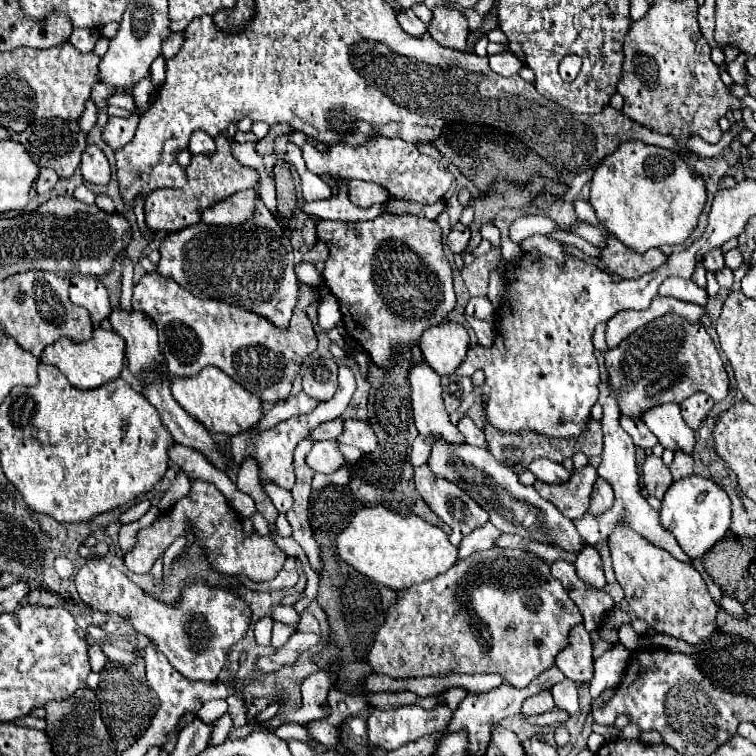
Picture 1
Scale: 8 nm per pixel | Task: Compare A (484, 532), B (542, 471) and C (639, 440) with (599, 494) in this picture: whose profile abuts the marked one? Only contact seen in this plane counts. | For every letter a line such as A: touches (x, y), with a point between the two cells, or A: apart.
A: apart
B: apart
C: apart

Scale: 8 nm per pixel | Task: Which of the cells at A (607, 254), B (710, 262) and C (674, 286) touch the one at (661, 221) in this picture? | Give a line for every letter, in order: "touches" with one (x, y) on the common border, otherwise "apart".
A: touches (629, 247)
B: apart
C: apart

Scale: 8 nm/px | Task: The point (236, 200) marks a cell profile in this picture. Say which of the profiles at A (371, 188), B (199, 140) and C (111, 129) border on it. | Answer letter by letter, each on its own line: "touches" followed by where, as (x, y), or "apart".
A: apart
B: apart
C: apart

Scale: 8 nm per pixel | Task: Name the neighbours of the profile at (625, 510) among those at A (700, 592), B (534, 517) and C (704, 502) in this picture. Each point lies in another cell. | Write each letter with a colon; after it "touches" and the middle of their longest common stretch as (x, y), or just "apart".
A: touches (648, 540)
B: touches (578, 531)
C: touches (672, 537)

